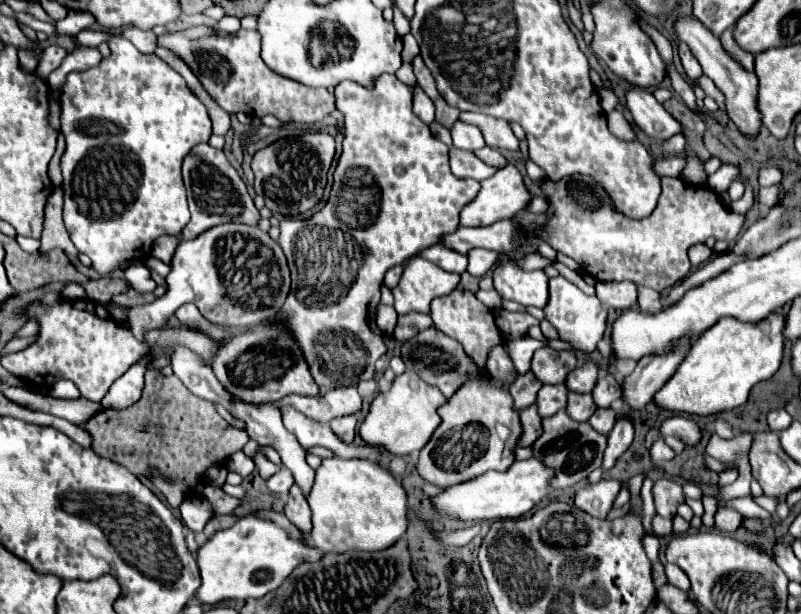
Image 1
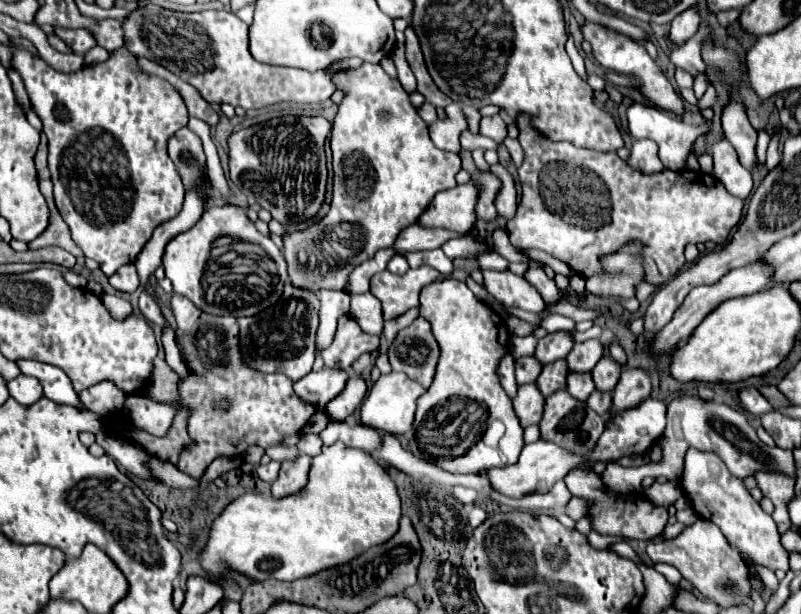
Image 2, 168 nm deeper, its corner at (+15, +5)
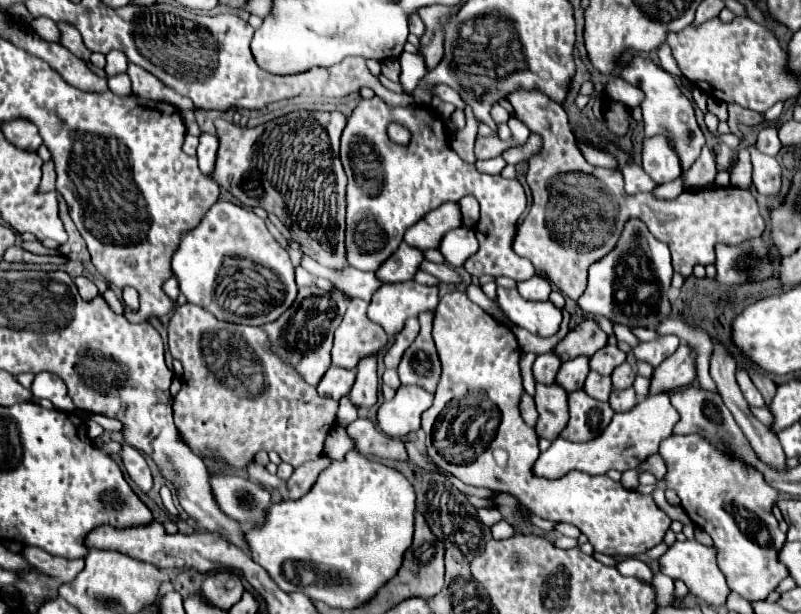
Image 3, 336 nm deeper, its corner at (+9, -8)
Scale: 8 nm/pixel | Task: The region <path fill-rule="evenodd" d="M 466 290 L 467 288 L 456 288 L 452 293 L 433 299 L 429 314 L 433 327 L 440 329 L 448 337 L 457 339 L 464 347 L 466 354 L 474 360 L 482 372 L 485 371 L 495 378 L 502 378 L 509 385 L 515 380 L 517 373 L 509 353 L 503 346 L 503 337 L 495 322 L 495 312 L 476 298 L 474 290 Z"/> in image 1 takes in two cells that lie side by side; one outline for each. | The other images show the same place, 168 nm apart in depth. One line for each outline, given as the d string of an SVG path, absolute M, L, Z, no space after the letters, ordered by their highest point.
M456 288L452 293L447 293L442 297L436 297L431 302L430 317L433 321L433 327L440 329L442 333L453 339L457 339L464 347L466 354L485 371L485 361L487 360L488 350L493 345L503 344L501 336L495 322L495 312L481 303L475 294L475 291L466 291L467 288Z
M503 344L493 345L488 350L485 373L495 376L495 378L502 378L508 385L517 377L509 353L505 350Z

